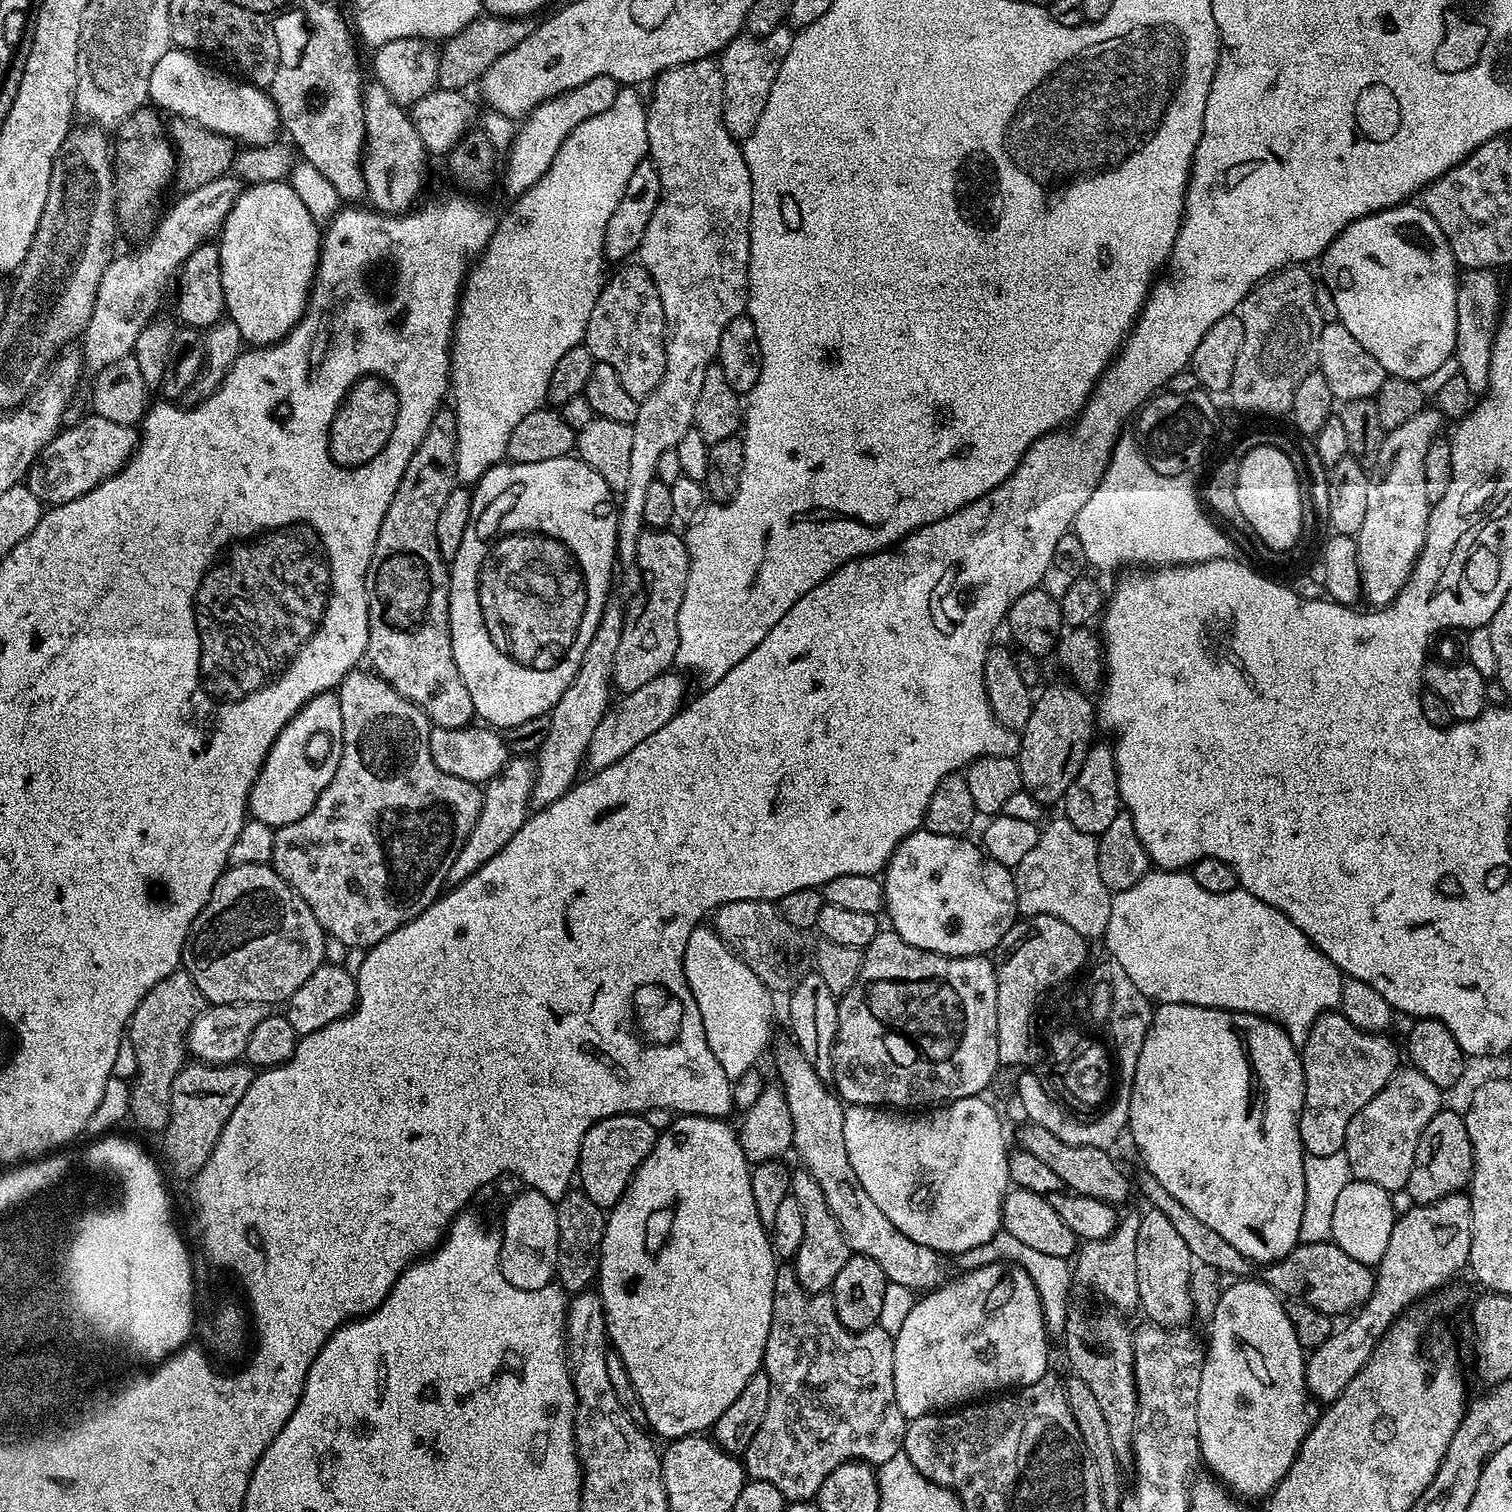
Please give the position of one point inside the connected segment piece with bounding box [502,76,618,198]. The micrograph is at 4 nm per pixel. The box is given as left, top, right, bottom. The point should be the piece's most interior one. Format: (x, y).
(529, 157)

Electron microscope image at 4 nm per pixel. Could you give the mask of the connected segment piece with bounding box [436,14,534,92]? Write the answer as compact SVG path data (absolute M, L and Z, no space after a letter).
M481 14L474 22L470 22L458 34L449 36L443 41L439 49L440 61L438 62L438 72L436 83L439 87L451 92L464 92L468 87L475 85L506 54L506 50L514 50L518 42L523 42L532 33L533 21L528 18L513 18L510 16L494 16L491 14Z

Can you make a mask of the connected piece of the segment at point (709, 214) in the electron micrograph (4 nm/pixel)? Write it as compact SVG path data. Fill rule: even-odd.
M709 58L706 60L695 60L689 64L680 64L677 68L667 68L665 72L661 72L654 80L654 86L656 89L652 92L652 100L647 101L646 107L648 110L648 121L646 122L646 134L648 135L648 156L654 161L658 174L662 178L662 194L660 195L660 201L658 202L658 207L654 209L654 218L650 218L650 226L646 226L646 234L642 234L642 242L640 243L640 250L638 253L639 263L644 265L644 269L650 274L650 278L654 278L654 286L658 290L658 298L662 298L662 310L664 311L664 326L666 329L666 335L664 338L664 349L666 350L666 370L662 374L662 382L658 382L658 386L649 394L649 396L640 401L640 409L638 410L638 418L632 425L632 433L634 434L634 447L632 447L630 453L630 475L629 480L626 481L626 490L622 493L622 499L624 501L619 501L618 504L618 519L616 522L616 559L618 561L619 567L624 567L624 588L628 592L639 593L642 588L642 581L640 578L640 568L636 565L636 555L638 554L638 538L646 530L646 525L644 522L644 514L642 509L644 503L646 503L646 490L650 487L650 482L656 480L656 471L658 470L658 458L662 458L662 454L666 454L666 450L671 448L676 449L678 442L682 442L682 434L686 434L694 427L692 419L694 418L694 406L698 406L698 393L702 391L702 381L706 379L706 370L710 367L711 364L716 360L716 355L718 354L718 342L722 342L722 330L726 330L726 326L730 326L730 322L734 318L745 315L747 306L748 306L748 259L750 258L750 234L748 233L748 223L752 217L752 183L750 182L750 170L746 166L746 158L744 157L743 147L732 137L732 135L726 130L724 125L724 87L722 86L722 74L720 73L719 63L715 59Z

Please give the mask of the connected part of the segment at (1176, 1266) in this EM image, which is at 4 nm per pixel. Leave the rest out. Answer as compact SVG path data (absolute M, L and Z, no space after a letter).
M1149 1207L1140 1217L1136 1257L1139 1307L1144 1308L1145 1314L1148 1315L1147 1319L1162 1328L1179 1328L1187 1325L1193 1319L1190 1274L1194 1259L1184 1239L1174 1230L1173 1223L1158 1209Z

